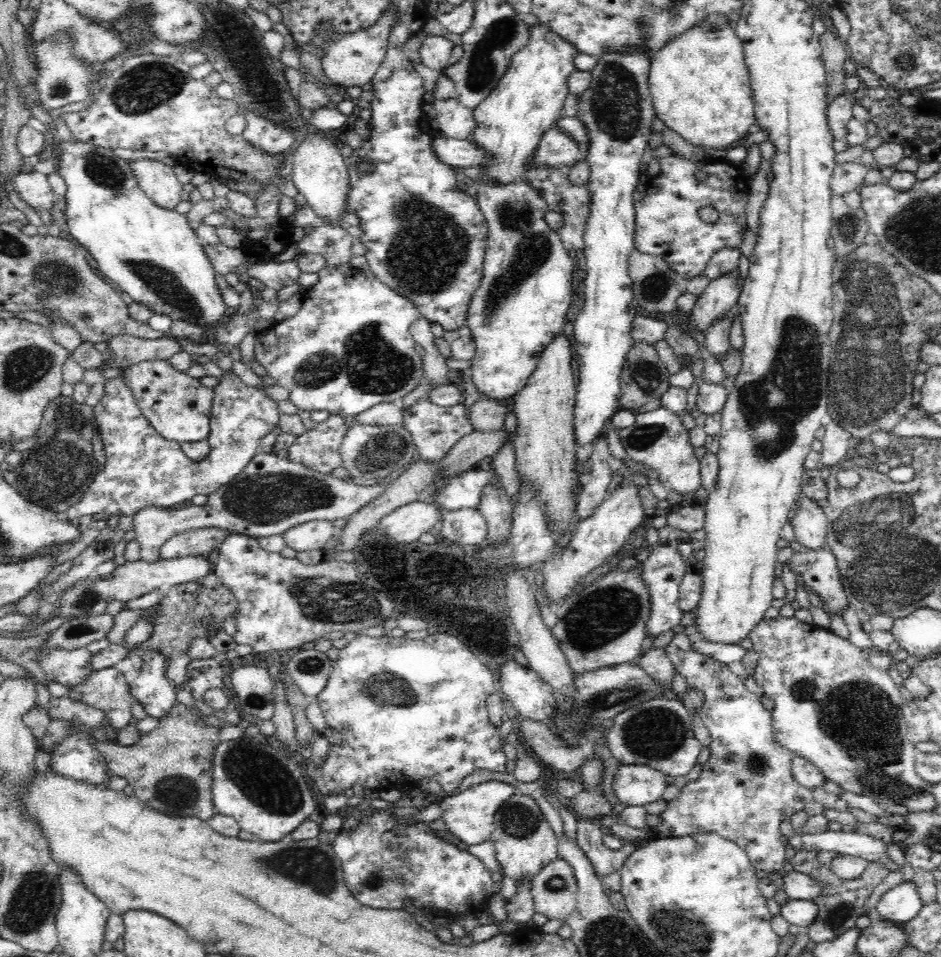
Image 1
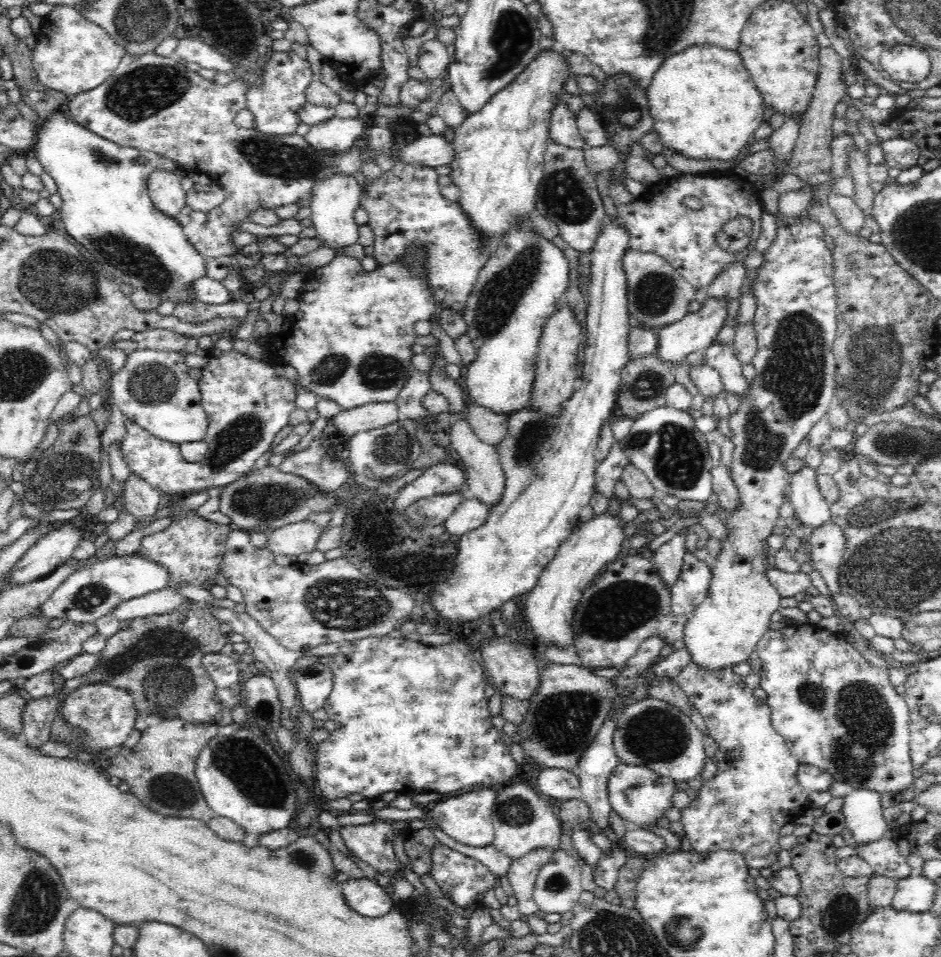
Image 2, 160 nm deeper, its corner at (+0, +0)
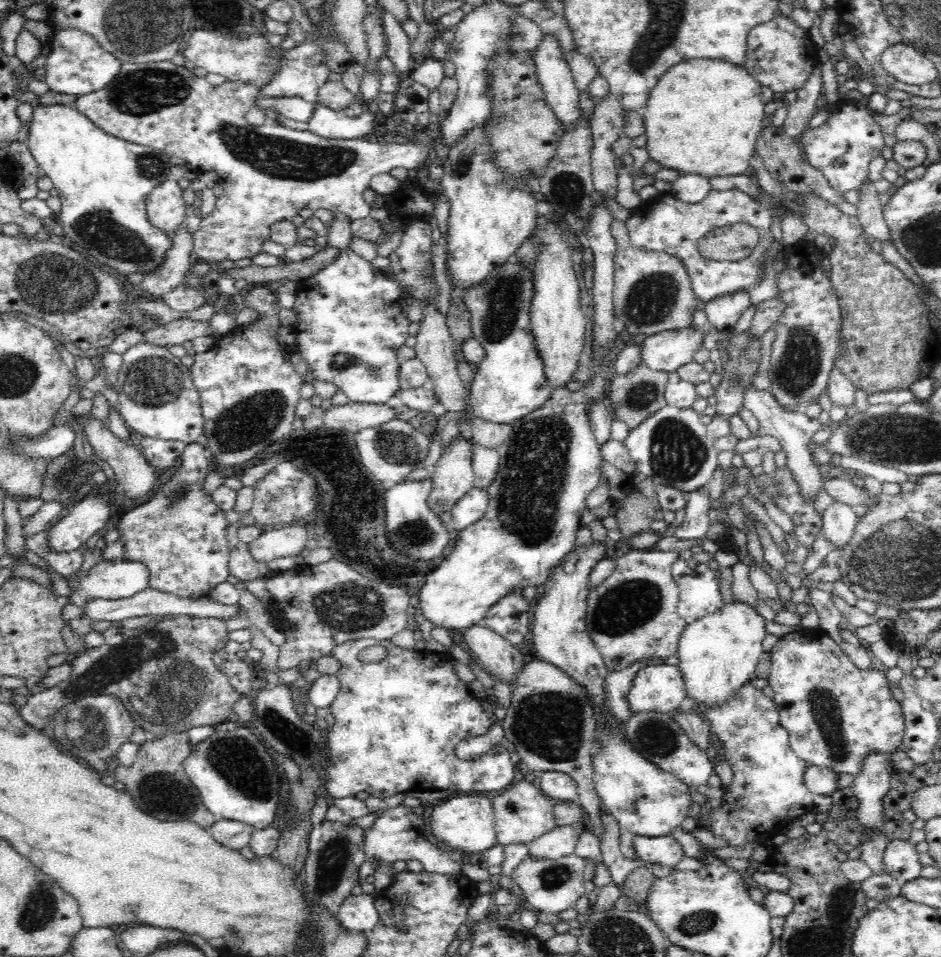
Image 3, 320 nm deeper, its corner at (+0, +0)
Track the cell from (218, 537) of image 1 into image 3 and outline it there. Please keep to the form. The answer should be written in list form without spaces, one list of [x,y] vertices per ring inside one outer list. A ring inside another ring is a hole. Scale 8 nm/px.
[[[201,442],[190,443],[179,457],[177,473],[169,481],[163,479],[159,482],[148,502],[124,512],[115,528],[119,530],[120,542],[124,544],[122,560],[144,564],[149,572],[150,588],[180,598],[208,597],[215,586],[230,578],[230,547],[226,539],[229,523],[225,512],[211,503],[211,496],[202,492],[204,478],[211,466],[208,450],[204,449]]]

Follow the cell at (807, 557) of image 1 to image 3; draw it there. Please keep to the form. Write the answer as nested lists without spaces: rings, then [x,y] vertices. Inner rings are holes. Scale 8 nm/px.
[[[832,502],[822,514],[821,536],[832,543],[832,550],[842,548],[854,534],[858,514],[842,502]]]

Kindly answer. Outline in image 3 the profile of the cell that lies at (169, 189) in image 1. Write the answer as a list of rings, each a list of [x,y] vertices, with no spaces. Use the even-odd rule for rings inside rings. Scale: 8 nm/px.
[[[176,178],[163,179],[150,191],[146,210],[149,221],[162,230],[174,230],[182,224],[190,209],[182,199],[183,189]]]

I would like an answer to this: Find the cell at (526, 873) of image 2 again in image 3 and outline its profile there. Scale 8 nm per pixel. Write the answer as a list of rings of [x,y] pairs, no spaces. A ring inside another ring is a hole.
[[[580,823],[574,826],[557,826],[529,844],[533,860],[554,860],[575,854],[576,844],[586,829]]]

